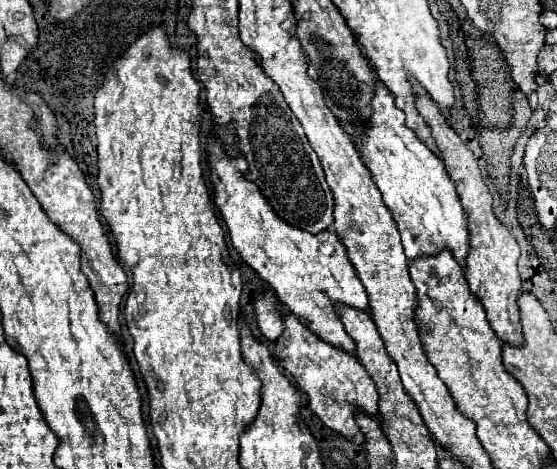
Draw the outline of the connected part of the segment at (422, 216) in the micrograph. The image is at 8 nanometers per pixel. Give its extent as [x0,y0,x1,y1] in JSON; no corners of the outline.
[356,66,468,266]

